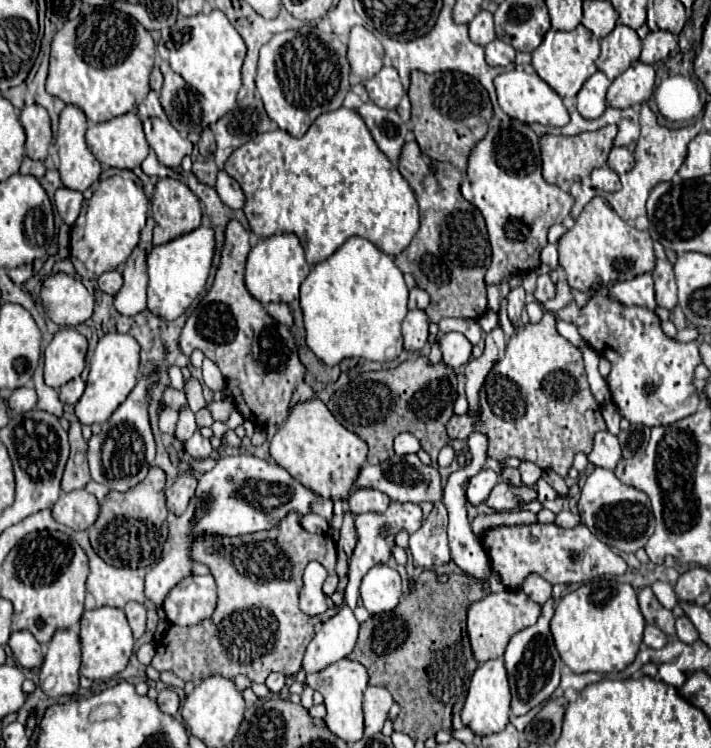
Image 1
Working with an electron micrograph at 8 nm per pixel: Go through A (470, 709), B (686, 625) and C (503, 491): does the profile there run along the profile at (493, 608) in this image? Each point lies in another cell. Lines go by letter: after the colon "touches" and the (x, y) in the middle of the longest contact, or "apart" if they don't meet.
A: touches (490, 659)
B: apart
C: apart

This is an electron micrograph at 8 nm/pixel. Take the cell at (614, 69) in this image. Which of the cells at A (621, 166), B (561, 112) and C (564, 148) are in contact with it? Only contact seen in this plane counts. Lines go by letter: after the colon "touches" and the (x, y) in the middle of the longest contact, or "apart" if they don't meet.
A: apart
B: apart
C: apart

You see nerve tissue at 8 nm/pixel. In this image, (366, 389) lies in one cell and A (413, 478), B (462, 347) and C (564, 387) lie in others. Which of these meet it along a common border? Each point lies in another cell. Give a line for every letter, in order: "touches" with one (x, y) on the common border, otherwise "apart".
A: touches (382, 462)
B: touches (448, 365)
C: touches (446, 429)

